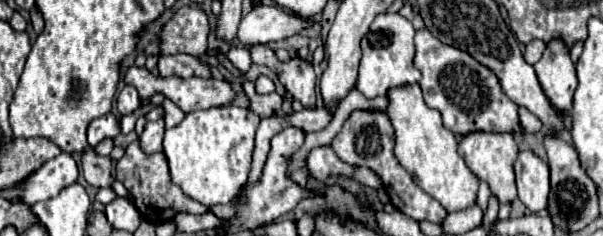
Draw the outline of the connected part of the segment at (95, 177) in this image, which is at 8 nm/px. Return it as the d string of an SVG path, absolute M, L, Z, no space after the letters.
M86 148L82 152L82 172L90 186L94 188L112 188L114 176L112 176L112 160L108 156L94 154L92 148Z

